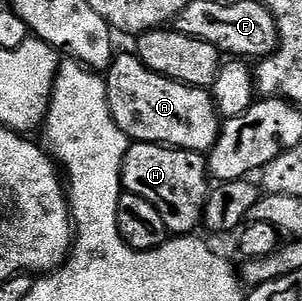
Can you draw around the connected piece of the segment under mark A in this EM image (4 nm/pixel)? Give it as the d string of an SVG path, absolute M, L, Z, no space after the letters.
M116 55L111 67L106 69L107 101L109 110L117 122L119 129L132 141L141 144L165 144L169 148L183 148L186 152L210 153L219 137L221 117L215 106L214 95L206 88L194 88L176 80L165 78L153 70L146 68L139 61L138 55Z

